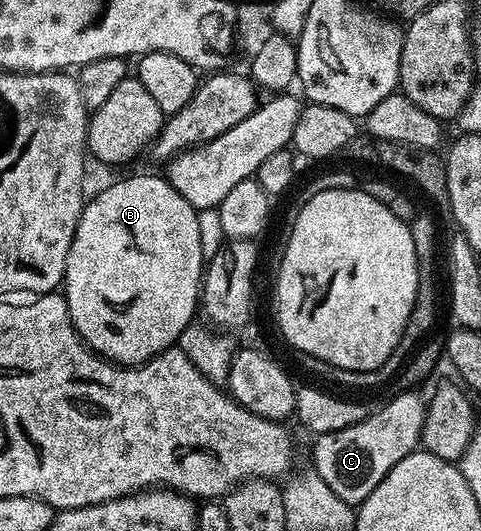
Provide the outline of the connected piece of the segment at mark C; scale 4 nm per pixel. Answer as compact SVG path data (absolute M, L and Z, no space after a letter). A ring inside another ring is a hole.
M418 393L395 394L395 399L388 400L379 411L371 410L365 419L348 425L348 429L324 433L313 440L313 470L346 503L357 505L364 502L368 493L372 493L372 489L384 481L392 465L400 465L404 457L419 450L426 403L414 394Z

